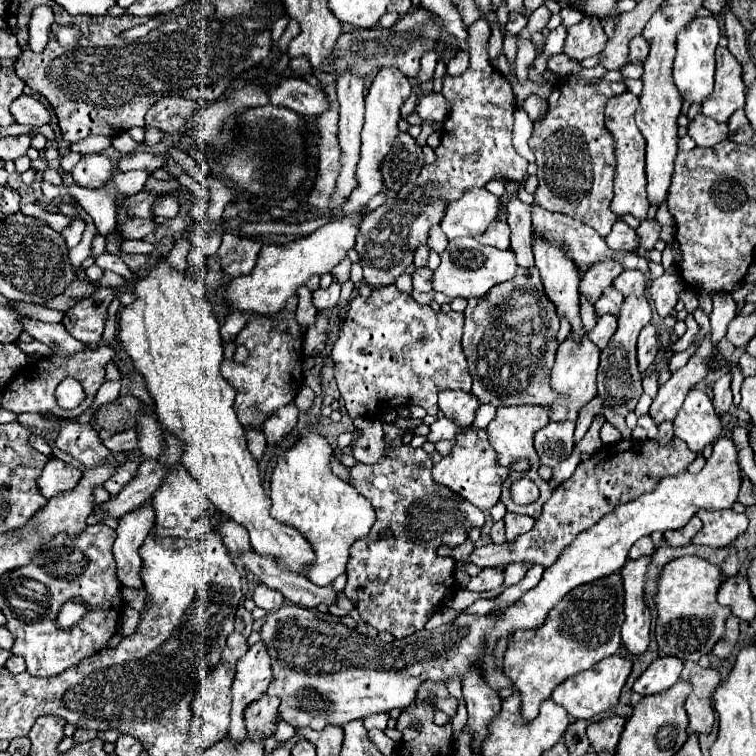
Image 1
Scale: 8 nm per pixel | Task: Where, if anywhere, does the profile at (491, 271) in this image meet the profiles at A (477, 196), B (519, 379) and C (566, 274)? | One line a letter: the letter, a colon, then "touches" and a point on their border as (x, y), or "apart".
A: touches (464, 236)
B: touches (494, 285)
C: apart

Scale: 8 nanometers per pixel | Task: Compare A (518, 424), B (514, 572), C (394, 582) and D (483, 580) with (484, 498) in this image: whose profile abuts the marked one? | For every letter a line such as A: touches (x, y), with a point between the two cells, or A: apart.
A: touches (493, 450)
B: apart
C: touches (454, 493)
D: apart

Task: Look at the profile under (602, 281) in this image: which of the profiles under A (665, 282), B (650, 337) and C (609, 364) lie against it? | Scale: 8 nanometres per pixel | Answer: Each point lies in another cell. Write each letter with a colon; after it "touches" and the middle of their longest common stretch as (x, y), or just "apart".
A: apart
B: apart
C: apart

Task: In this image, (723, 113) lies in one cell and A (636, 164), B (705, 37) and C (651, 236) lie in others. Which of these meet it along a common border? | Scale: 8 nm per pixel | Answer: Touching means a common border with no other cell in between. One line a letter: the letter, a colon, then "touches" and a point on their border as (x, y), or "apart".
A: apart
B: touches (713, 75)
C: apart

